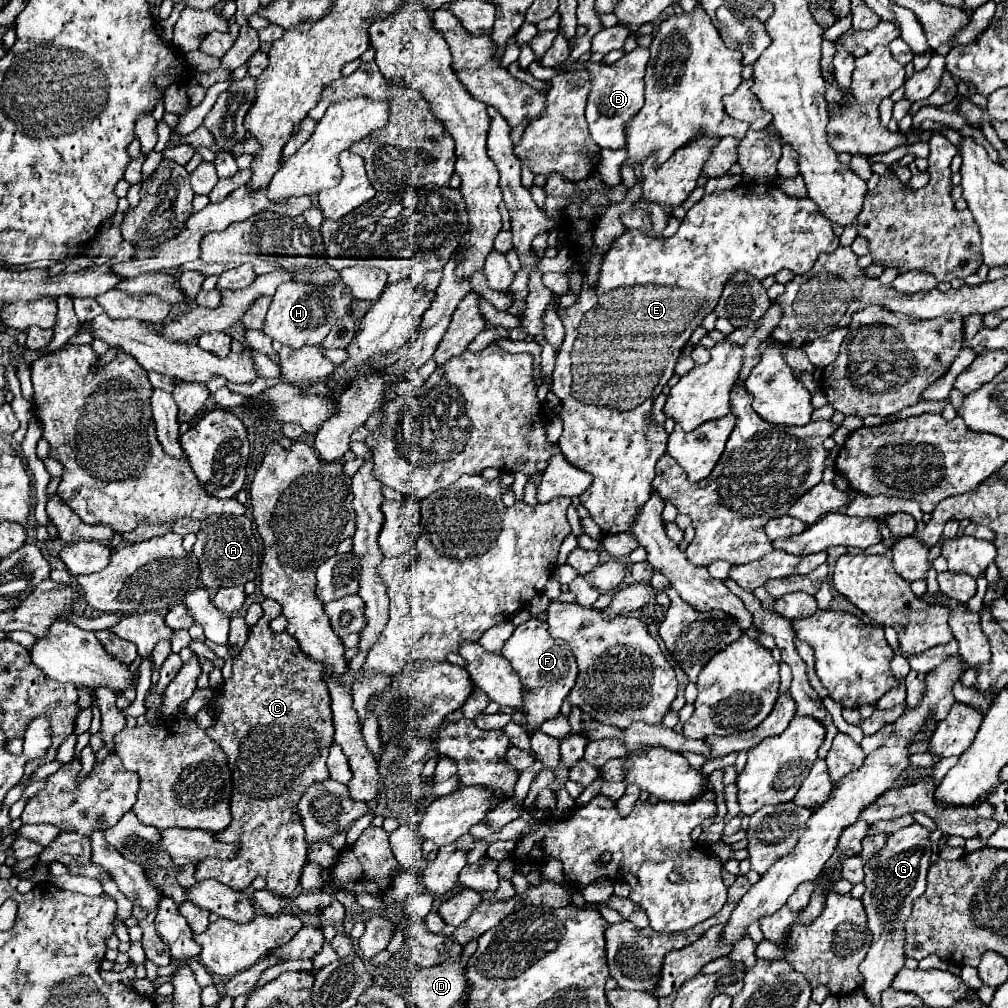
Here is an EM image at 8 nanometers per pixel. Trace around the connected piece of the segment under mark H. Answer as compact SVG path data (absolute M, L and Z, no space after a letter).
M284 282L282 286L278 286L272 298L262 330L272 340L278 340L280 344L290 346L294 350L302 346L318 346L324 342L332 324L348 312L350 302L352 302L352 294L350 290L346 290L342 282L334 286L310 286L310 284Z

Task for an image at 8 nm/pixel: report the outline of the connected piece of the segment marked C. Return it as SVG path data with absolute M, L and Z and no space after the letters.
M274 600L262 602L264 616L252 626L248 640L242 652L234 658L232 676L224 680L210 700L210 708L214 710L216 718L214 724L206 730L206 734L220 744L224 754L228 756L228 766L232 772L232 798L230 798L230 814L232 822L222 830L216 832L214 838L228 844L238 844L238 852L230 860L220 858L204 858L196 866L196 880L218 880L236 892L248 890L250 882L256 876L266 878L266 890L272 894L288 896L296 890L300 882L300 872L306 864L308 844L304 838L302 816L298 812L298 802L302 794L314 786L324 782L328 776L326 756L328 748L334 742L334 724L332 724L332 710L330 710L330 696L326 682L322 678L322 664L312 660L308 654L302 652L298 640L294 640L288 632L274 634L270 630L270 620L282 612L282 606Z

